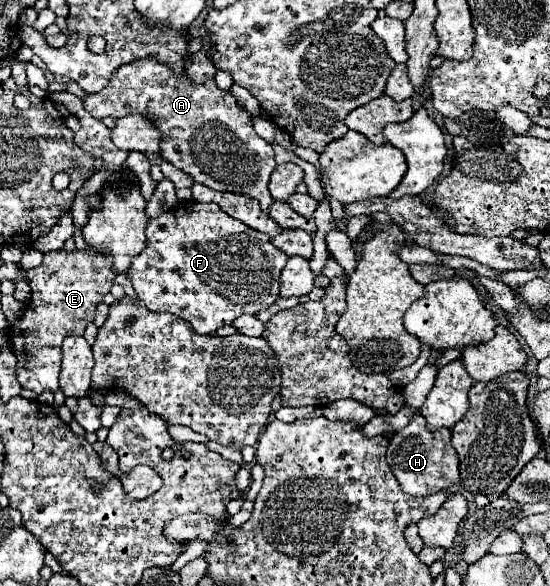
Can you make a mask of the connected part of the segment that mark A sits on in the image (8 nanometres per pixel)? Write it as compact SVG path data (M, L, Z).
M146 57L146 61L122 65L106 89L84 99L84 107L96 119L108 115L118 119L132 113L146 115L160 131L160 155L164 161L170 161L196 183L210 189L254 197L262 211L268 213L272 203L268 181L276 167L274 149L256 135L250 113L228 91L218 89L214 79L208 77L206 83L192 83L186 75L178 77L166 65L158 65L158 61Z

